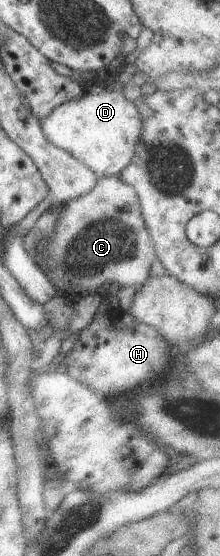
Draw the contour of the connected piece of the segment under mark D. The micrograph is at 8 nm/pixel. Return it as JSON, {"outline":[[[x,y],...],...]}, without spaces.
{"outline":[[[106,87],[57,106],[43,119],[41,130],[45,138],[99,176],[118,175],[128,166],[136,154],[135,144],[141,137],[142,122],[136,102],[127,100],[121,90]]]}

